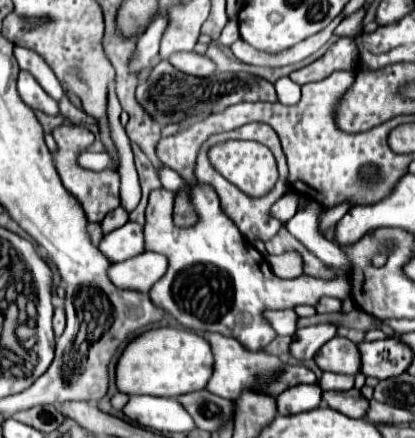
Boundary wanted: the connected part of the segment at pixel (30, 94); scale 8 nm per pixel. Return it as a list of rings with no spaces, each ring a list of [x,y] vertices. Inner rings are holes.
[[[22,70],[18,76],[18,94],[24,100],[24,104],[30,106],[32,110],[42,110],[44,114],[50,114],[50,116],[60,114],[58,104],[40,88],[36,78],[26,70]]]

